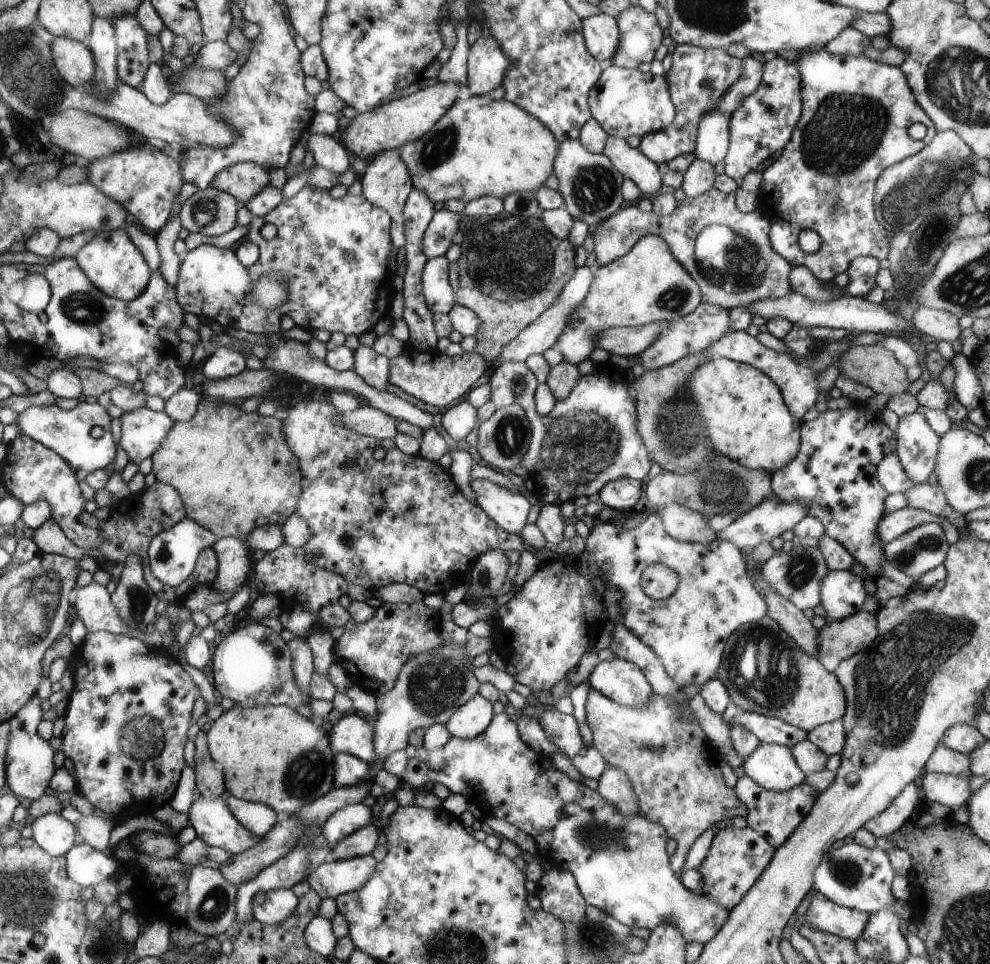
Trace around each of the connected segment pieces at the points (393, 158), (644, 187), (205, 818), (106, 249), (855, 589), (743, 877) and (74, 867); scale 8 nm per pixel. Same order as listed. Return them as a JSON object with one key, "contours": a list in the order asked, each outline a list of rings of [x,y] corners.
{"contours":[[[[392,149],[387,152],[378,153],[374,160],[366,166],[364,176],[360,179],[362,184],[362,196],[375,207],[387,210],[394,220],[396,226],[393,227],[393,241],[397,242],[397,247],[403,244],[403,234],[401,227],[403,224],[403,209],[406,206],[407,198],[413,191],[411,173],[407,163],[403,161],[399,150]]],[[[609,136],[603,153],[624,178],[634,181],[641,194],[648,198],[658,195],[663,182],[658,173],[657,164],[645,157],[637,148],[630,147],[626,139]]],[[[199,796],[187,813],[189,825],[194,827],[198,837],[211,847],[220,847],[231,855],[242,854],[264,838],[252,834],[239,822],[224,796],[217,799]]],[[[124,229],[102,231],[76,254],[75,261],[96,288],[104,294],[124,301],[134,300],[150,284],[150,264]]],[[[828,571],[821,584],[821,604],[829,621],[839,621],[859,613],[866,600],[866,582],[850,571]]],[[[748,826],[720,829],[711,840],[706,857],[696,868],[703,878],[703,895],[731,912],[766,872],[774,856],[774,847],[759,831]]],[[[86,843],[74,846],[63,857],[67,859],[70,877],[81,887],[93,886],[102,879],[112,877],[119,868],[119,861],[114,856],[106,856]]]]}

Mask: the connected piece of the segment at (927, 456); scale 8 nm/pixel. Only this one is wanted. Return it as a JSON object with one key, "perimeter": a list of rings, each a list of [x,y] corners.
{"perimeter":[[[923,413],[901,416],[895,428],[898,455],[909,479],[915,484],[926,483],[935,470],[942,438],[930,427]]]}

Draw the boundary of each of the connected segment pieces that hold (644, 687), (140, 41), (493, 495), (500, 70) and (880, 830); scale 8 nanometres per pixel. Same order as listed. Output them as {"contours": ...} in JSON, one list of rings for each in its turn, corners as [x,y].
{"contours":[[[[618,656],[611,661],[600,661],[589,679],[592,689],[625,707],[644,707],[654,694],[644,670]]],[[[134,11],[114,15],[109,21],[114,27],[119,47],[119,80],[132,87],[141,87],[142,79],[151,65],[147,31]]],[[[488,479],[470,481],[477,505],[502,529],[520,533],[526,527],[530,502]]],[[[490,36],[480,37],[469,48],[467,62],[467,86],[472,97],[488,95],[503,84],[509,65],[498,40]]],[[[918,782],[908,784],[882,814],[871,818],[863,827],[876,838],[880,836],[887,837],[898,831],[910,820],[910,815],[914,812],[918,800],[920,800],[918,788]]]]}

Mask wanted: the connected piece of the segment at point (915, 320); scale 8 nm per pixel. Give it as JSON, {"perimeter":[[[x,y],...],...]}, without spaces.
{"perimeter":[[[922,306],[913,312],[911,322],[913,326],[925,336],[932,336],[934,340],[946,340],[946,342],[954,342],[960,337],[960,325],[958,325],[958,317],[954,314],[940,310],[931,309]]]}

